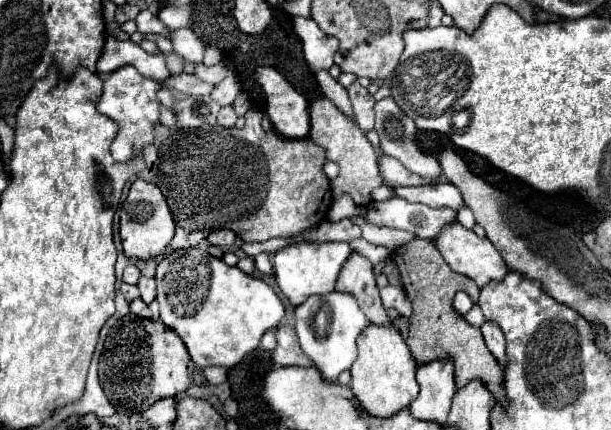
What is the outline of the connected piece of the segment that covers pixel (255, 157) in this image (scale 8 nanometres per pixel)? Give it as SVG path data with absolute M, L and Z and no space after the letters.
M250 108L248 120L242 130L220 126L202 126L196 130L174 132L158 150L158 174L156 184L168 200L168 208L176 222L176 234L170 242L170 250L194 248L210 232L230 228L244 242L266 242L270 238L288 238L316 226L324 220L330 206L330 180L324 174L326 152L310 138L290 140L276 132L266 132L260 126L260 110Z

